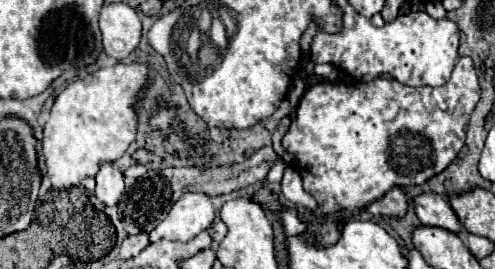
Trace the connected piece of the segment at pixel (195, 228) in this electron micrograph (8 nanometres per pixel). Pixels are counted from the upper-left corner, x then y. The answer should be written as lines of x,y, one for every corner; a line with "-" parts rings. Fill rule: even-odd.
188,193
182,195
170,209
168,217
150,233
150,241
190,241
206,231
214,221
214,207
208,195

